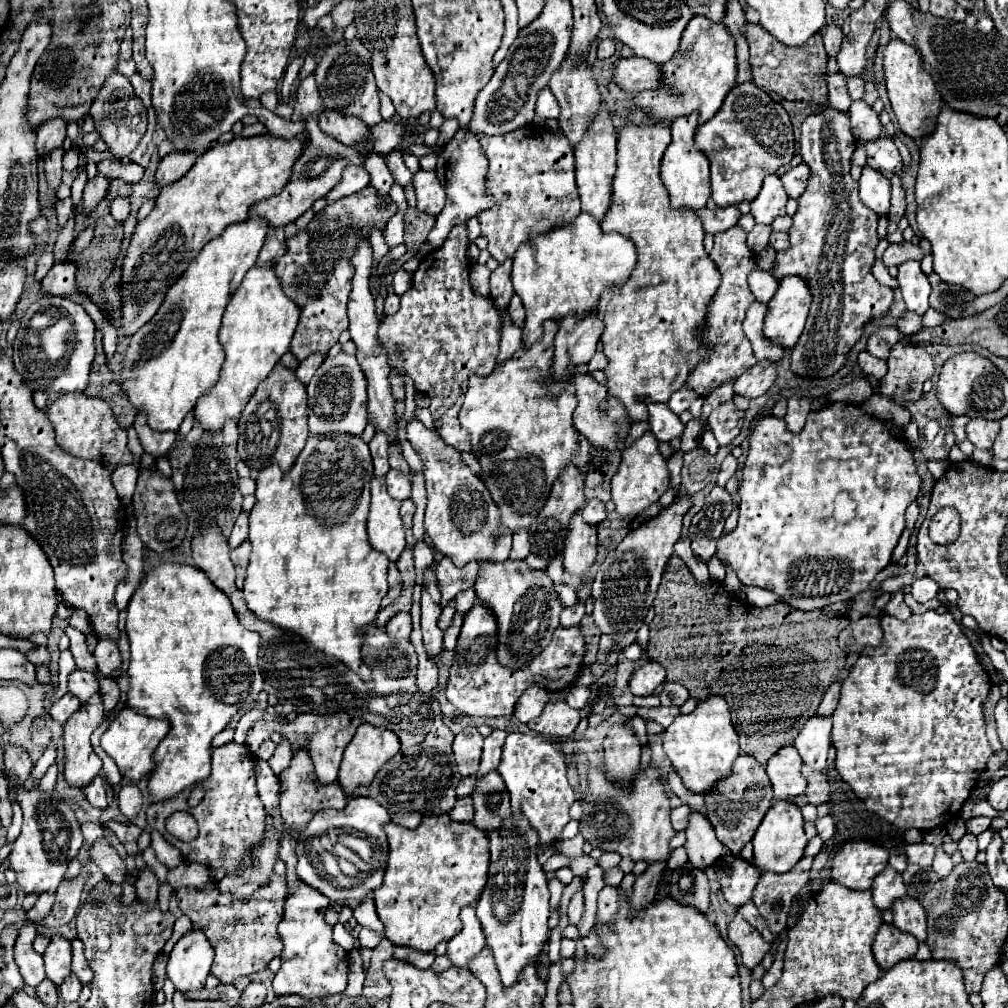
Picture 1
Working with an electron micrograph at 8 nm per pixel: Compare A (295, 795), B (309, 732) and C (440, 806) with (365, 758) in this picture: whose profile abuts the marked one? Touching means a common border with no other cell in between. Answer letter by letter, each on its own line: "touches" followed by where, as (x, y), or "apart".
A: touches (342, 788)
B: touches (345, 750)
C: touches (375, 773)

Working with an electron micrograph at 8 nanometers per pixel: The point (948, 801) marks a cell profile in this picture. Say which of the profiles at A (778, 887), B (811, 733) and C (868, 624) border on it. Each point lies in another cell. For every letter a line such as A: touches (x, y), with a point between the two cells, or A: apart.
A: apart
B: touches (831, 730)
C: touches (880, 640)

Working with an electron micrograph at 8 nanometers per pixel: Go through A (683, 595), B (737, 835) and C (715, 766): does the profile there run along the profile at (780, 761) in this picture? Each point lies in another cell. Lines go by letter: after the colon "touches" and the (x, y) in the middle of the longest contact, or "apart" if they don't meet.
A: touches (777, 751)
B: touches (770, 782)
C: apart

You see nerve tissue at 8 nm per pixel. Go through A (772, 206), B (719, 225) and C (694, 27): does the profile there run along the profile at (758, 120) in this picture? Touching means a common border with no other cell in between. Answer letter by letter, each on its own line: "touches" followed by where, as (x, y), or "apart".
A: touches (761, 186)
B: touches (727, 206)
C: touches (718, 108)

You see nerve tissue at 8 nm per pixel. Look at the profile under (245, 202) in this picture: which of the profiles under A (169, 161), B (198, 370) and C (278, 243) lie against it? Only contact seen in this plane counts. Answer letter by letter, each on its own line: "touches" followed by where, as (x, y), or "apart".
A: touches (183, 175)
B: touches (183, 273)
C: apart

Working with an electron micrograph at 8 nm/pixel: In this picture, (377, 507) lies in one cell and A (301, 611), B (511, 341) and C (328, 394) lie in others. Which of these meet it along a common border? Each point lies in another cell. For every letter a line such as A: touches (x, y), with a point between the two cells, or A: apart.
A: touches (366, 522)
B: apart
C: apart

